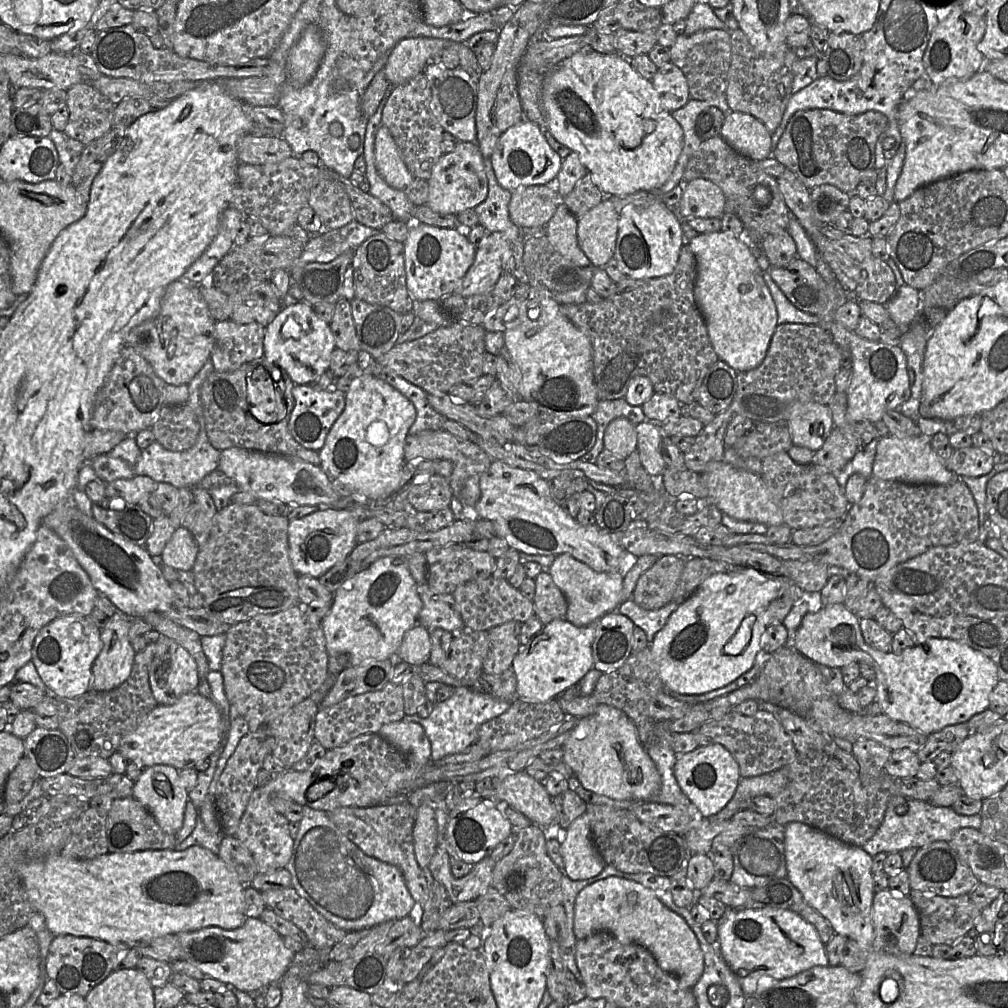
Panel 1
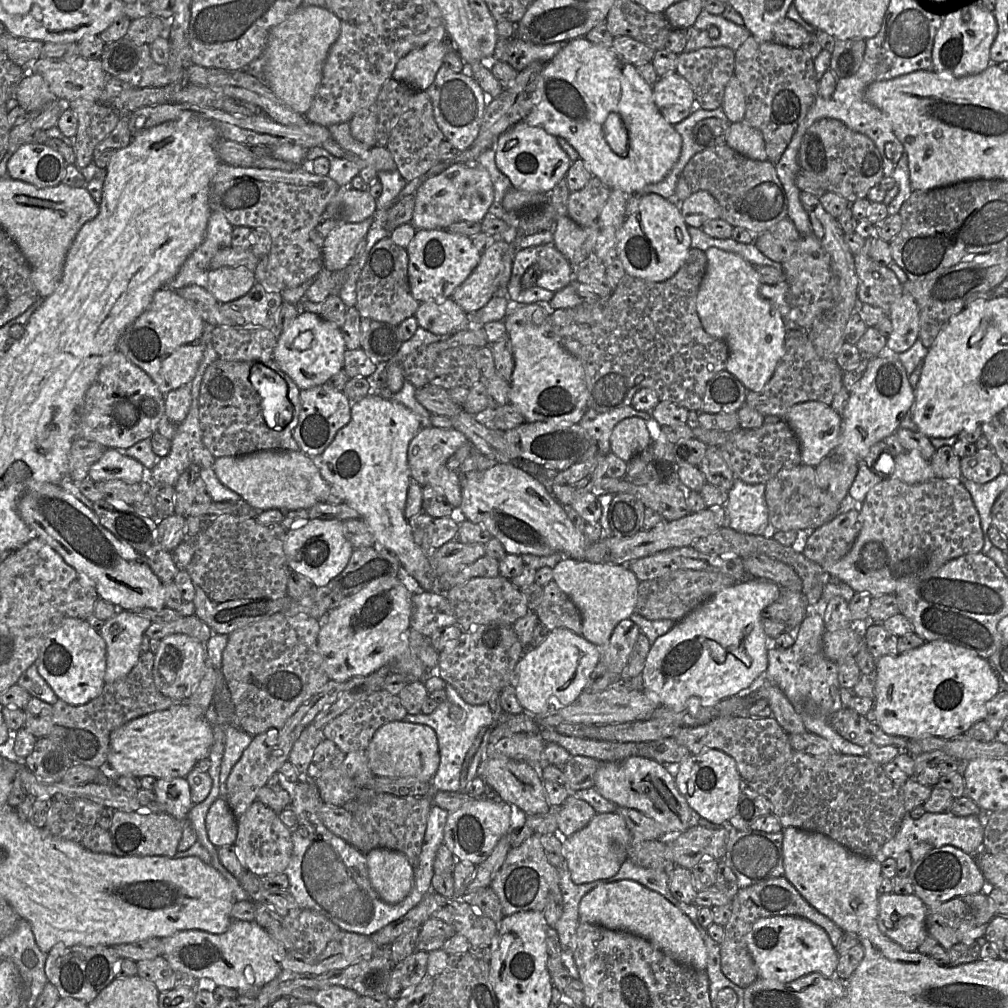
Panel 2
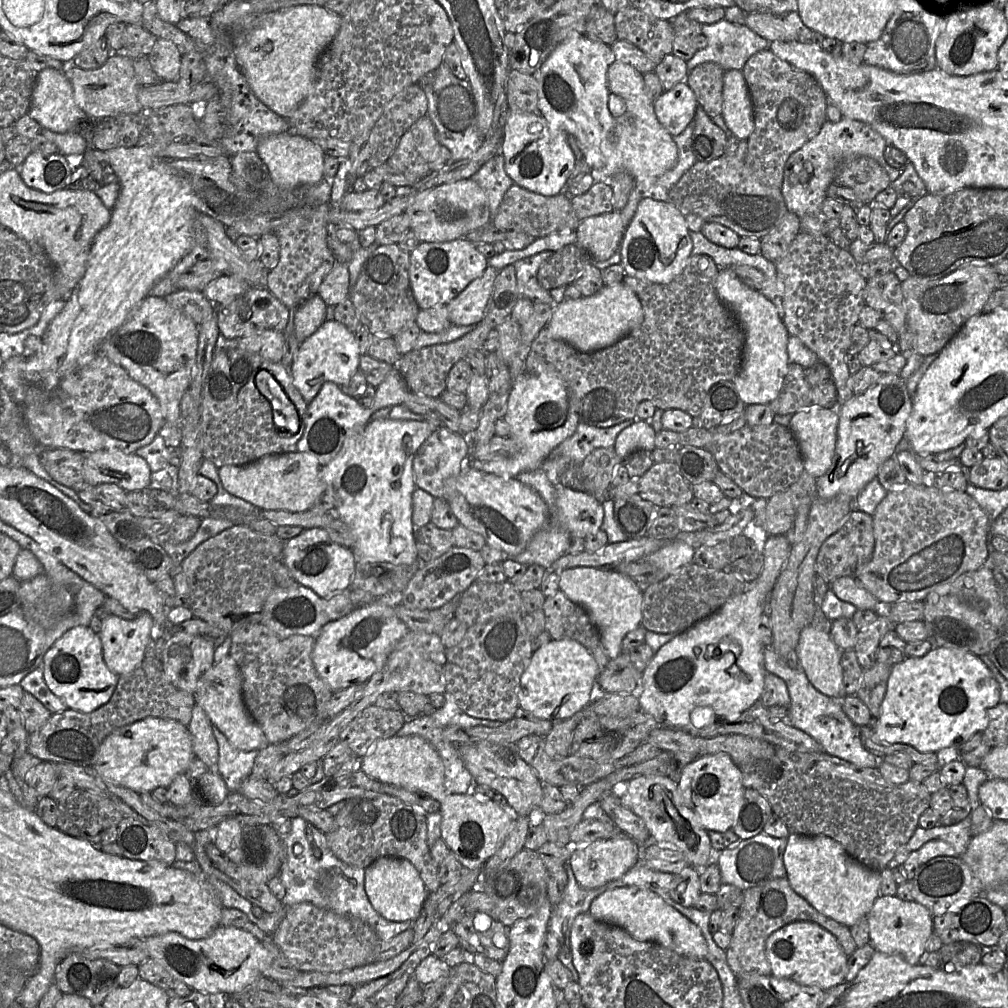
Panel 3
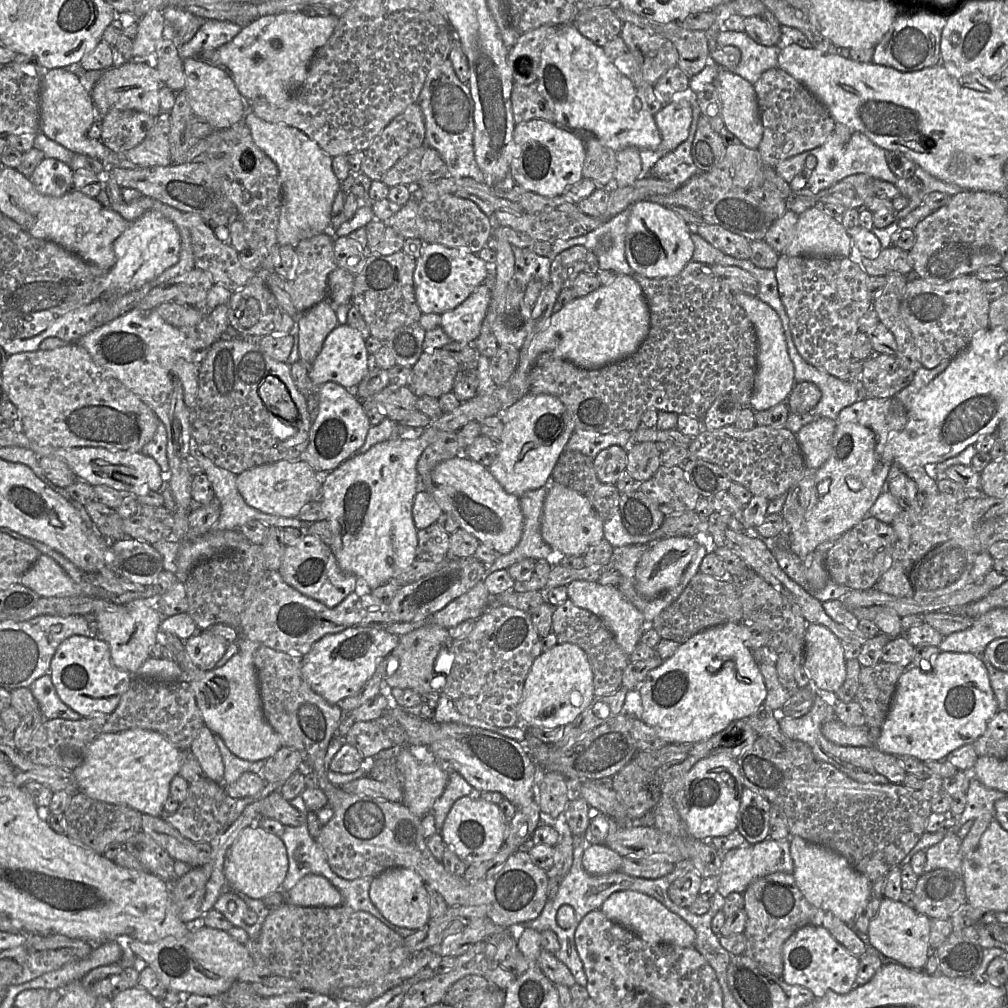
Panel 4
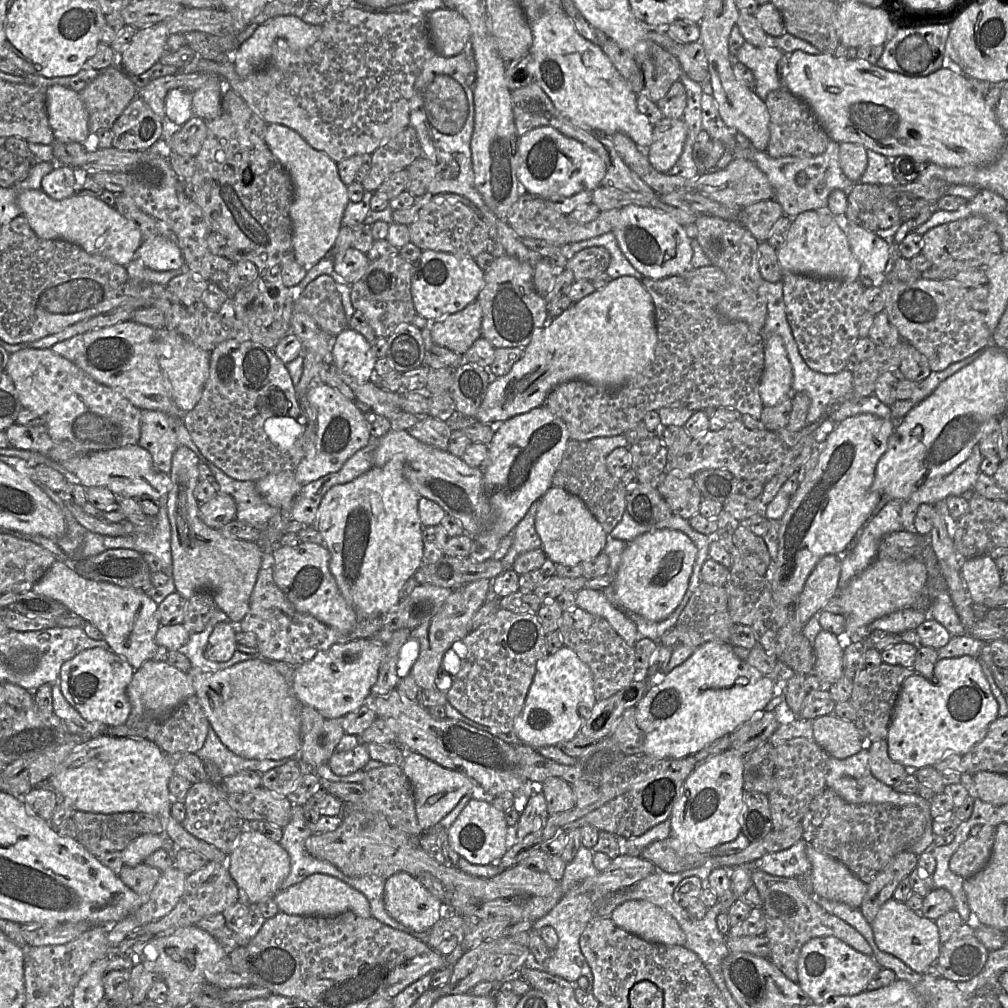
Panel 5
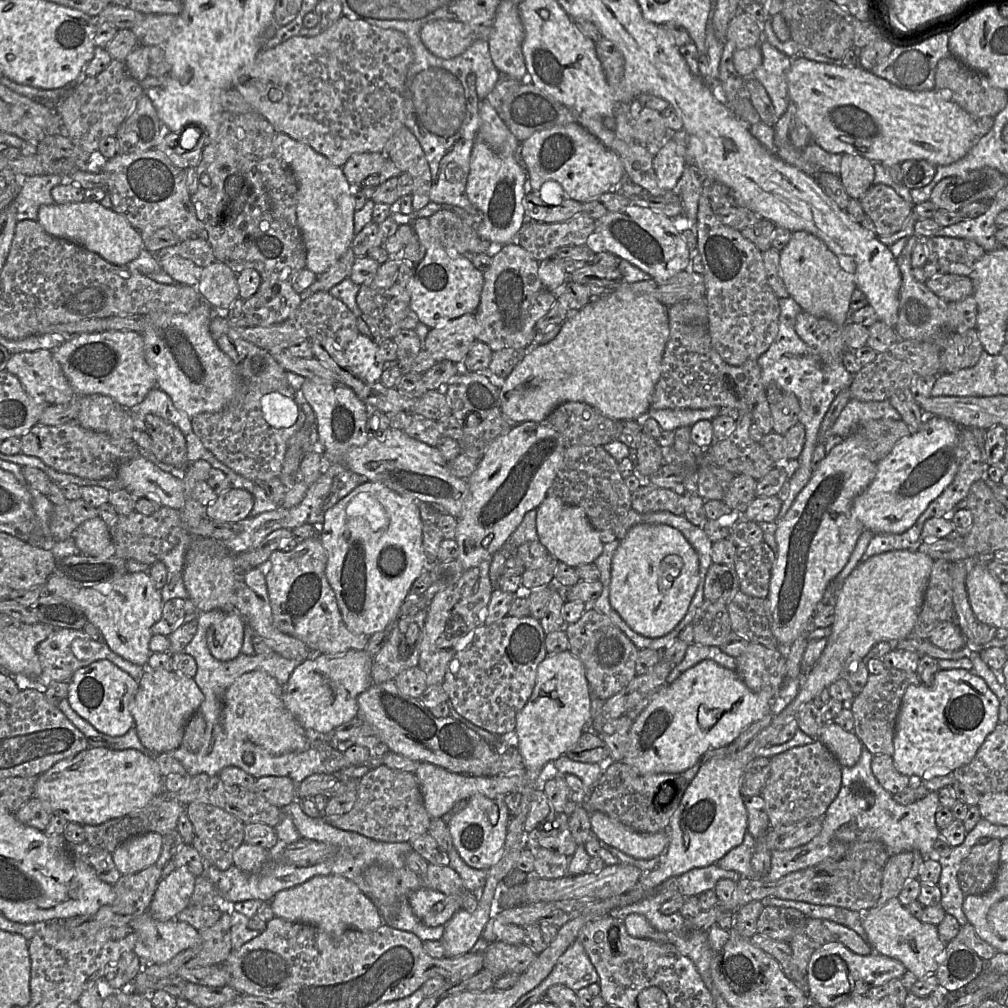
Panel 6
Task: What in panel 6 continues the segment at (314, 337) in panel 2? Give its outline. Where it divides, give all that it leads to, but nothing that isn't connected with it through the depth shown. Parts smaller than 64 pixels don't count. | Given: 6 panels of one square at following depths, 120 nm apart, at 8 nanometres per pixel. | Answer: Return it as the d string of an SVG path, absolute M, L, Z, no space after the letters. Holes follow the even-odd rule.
M359 334L343 350L350 371L366 383L380 382L386 362L378 350L378 345Z

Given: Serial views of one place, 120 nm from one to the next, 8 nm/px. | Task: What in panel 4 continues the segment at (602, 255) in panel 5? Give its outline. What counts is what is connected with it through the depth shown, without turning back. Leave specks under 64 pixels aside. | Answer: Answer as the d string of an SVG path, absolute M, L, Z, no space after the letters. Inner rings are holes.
M582 245L570 247L557 254L550 266L550 284L555 291L571 288L580 274L598 274L595 253Z

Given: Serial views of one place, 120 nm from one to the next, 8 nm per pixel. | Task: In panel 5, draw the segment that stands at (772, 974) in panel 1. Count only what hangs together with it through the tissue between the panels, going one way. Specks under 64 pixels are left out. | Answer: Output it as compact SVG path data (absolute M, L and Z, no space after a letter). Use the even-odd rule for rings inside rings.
M833 936L815 937L801 948L798 984L814 1004L825 1004L835 996L853 996L867 990L867 985L882 967L873 956L865 955Z

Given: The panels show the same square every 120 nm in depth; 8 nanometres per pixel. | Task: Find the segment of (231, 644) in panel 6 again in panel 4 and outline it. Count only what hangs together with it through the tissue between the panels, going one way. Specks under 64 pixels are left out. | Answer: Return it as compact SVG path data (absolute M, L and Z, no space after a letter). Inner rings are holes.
M209 630L200 632L184 641L185 650L192 663L201 670L212 670L224 656L228 642Z

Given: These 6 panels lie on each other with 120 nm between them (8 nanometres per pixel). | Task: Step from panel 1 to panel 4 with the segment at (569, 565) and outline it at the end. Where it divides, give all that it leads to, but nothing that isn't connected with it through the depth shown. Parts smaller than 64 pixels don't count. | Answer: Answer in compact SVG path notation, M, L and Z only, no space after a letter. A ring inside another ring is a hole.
M574 580L567 585L568 599L576 606L597 615L612 631L617 643L630 655L639 643L644 623L643 614L618 589L618 586L602 585L597 581Z

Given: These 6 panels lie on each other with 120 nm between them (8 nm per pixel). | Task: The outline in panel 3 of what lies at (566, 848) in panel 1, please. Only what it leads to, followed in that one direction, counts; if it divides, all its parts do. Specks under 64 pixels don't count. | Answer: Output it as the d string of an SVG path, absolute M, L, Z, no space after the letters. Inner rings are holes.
M626 834L610 839L599 839L574 850L569 859L578 884L585 889L600 887L623 876L636 864L640 856L640 846Z

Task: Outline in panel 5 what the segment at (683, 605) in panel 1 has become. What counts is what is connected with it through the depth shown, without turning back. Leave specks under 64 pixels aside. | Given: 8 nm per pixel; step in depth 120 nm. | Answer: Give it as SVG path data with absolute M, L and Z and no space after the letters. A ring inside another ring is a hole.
M709 641L702 644L685 662L665 676L662 674L653 680L645 696L636 705L636 722L645 736L643 754L658 759L681 759L694 755L764 712L773 696L784 694L787 680L794 673L778 661L774 671L764 676L746 661L739 659L729 643Z

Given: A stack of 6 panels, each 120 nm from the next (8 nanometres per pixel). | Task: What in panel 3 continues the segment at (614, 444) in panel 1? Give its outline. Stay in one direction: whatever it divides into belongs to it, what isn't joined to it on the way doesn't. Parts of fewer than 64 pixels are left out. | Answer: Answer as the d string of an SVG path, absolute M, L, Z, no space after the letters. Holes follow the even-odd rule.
M635 421L618 434L614 450L622 461L635 451L652 451L656 448L656 434L652 426L646 421Z

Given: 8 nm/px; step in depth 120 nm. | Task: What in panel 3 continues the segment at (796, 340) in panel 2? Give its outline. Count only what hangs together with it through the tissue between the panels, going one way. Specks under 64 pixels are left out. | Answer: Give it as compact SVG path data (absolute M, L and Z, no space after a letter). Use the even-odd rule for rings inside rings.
M789 363L783 388L778 397L769 403L778 415L791 414L812 406L839 410L837 391L832 378L811 386L805 377L805 369L796 363Z

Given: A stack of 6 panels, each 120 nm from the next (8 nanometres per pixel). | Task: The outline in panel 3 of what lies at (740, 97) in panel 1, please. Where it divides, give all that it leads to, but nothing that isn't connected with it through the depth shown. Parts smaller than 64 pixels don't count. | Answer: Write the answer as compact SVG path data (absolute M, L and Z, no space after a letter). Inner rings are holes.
M761 50L752 55L741 71L751 95L754 115L754 131L746 140L748 151L745 163L763 185L781 189L783 171L788 158L815 137L827 121L828 98L812 75L781 60L770 50Z

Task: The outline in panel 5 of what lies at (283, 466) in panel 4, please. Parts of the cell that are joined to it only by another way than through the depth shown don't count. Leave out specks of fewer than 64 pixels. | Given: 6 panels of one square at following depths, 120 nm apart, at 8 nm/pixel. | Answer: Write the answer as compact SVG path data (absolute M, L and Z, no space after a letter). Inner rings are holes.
M281 471L255 482L256 489L272 507L288 510L302 485L296 480L295 471Z

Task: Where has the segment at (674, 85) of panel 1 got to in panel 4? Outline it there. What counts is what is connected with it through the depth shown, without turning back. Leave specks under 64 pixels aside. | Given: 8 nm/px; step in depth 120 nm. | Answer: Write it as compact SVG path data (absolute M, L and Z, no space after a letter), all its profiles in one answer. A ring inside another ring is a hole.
M686 98L674 99L665 104L654 118L662 138L658 152L663 156L687 139L692 122L691 103Z

